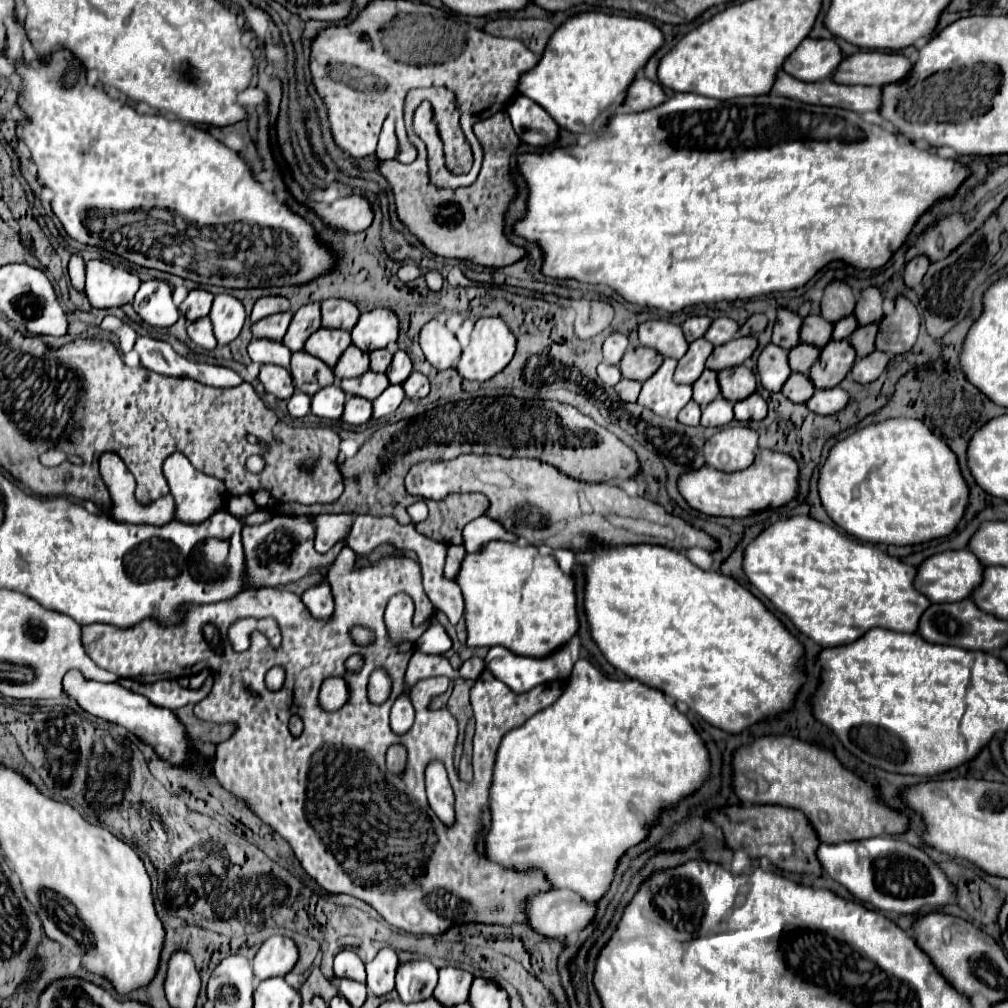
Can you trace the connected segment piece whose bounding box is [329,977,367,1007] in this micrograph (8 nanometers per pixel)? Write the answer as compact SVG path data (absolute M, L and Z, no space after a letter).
M331 977L329 983L337 987L339 995L343 995L351 1003L351 1007L363 1005L363 1001L367 997L367 987L363 983L357 983L353 979L343 979L343 977Z

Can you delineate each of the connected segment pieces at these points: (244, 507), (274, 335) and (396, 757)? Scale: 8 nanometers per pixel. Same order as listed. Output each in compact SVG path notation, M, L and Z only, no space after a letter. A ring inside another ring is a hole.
M249 495L231 497L231 499L227 501L227 511L229 511L233 517L237 517L237 519L241 519L243 515L249 515L249 513L255 511L255 509L257 509L257 505L255 505L253 497L249 497Z
M285 311L285 313L275 313L271 317L265 317L261 319L259 323L253 325L253 335L255 337L267 337L267 339L275 339L275 341L281 341L287 327L291 323L291 313Z
M391 745L387 749L387 769L399 775L405 771L405 763L407 763L407 749L403 745Z

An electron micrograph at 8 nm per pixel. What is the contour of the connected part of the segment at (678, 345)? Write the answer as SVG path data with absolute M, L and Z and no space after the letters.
M645 321L639 325L639 343L655 349L663 357L681 359L687 351L687 341L679 325L669 321Z

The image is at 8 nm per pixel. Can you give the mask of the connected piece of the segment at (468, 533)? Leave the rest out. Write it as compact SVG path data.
M477 517L471 523L467 523L463 529L463 547L467 553L475 553L481 549L481 545L495 539L515 541L511 533L503 531L501 523L495 523L493 519L487 519L487 517Z

